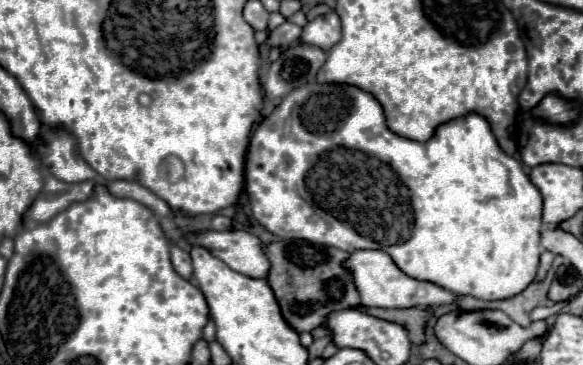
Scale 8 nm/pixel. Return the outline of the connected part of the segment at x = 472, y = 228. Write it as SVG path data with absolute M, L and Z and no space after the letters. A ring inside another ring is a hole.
M308 82L308 84L292 90L274 108L274 111L256 126L256 130L250 138L250 148L248 148L248 156L246 156L246 194L248 194L254 218L280 238L308 240L308 242L316 242L316 244L324 244L324 246L336 246L346 252L364 250L364 248L384 250L386 254L390 254L390 258L396 262L396 266L404 274L408 274L412 278L434 282L460 296L470 294L470 296L476 296L482 300L504 300L504 298L512 298L512 296L520 294L536 278L538 258L542 252L542 246L540 246L542 196L540 196L538 188L526 176L522 162L508 156L498 146L488 120L476 112L470 112L466 116L440 124L428 142L414 142L414 140L394 134L386 126L384 108L370 92L366 92L358 86L350 86L350 84ZM280 178L286 180L286 184L290 184L294 188L294 192L284 192L284 182Z

